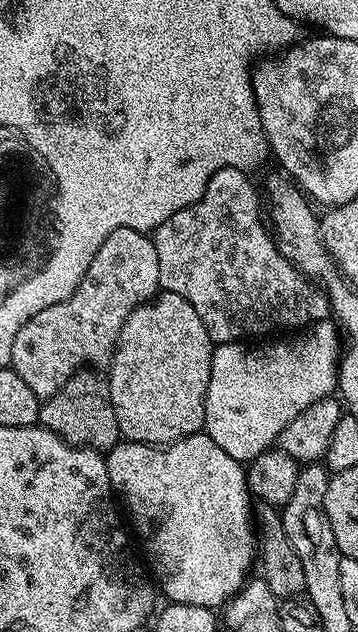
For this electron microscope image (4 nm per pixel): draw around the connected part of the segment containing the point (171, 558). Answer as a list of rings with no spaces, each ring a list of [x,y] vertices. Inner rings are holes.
[[[205,433],[189,435],[183,439],[177,439],[174,443],[167,443],[165,446],[119,441],[112,450],[105,452],[104,458],[111,488],[120,492],[121,502],[122,499],[126,502],[126,507],[130,510],[131,517],[134,518],[135,529],[142,534],[144,542],[150,543],[150,559],[154,562],[152,575],[160,588],[161,594],[163,591],[167,595],[165,598],[171,603],[200,605],[211,609],[218,609],[229,603],[242,590],[251,574],[251,572],[249,573],[250,566],[253,563],[255,566],[256,563],[256,523],[252,518],[252,496],[246,484],[246,467],[239,460],[233,459],[228,453],[224,453],[224,449],[220,449],[220,445],[216,445],[216,441],[212,441],[210,436]]]

